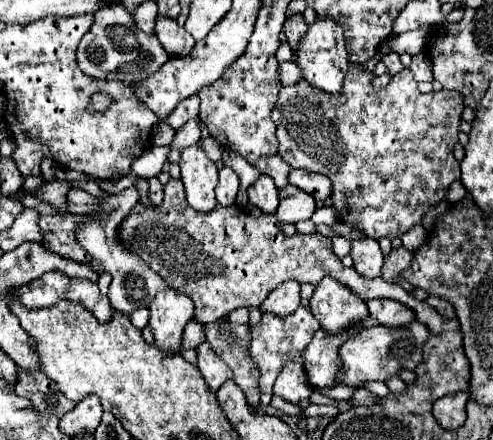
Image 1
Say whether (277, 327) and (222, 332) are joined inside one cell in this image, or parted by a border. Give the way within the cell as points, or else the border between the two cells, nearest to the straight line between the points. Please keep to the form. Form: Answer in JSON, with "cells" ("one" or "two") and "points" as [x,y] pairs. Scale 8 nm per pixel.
{"cells":"two","points":[[251,327],[251,342],[249,349],[251,357],[256,361],[256,364],[259,365],[259,387],[261,392]]}

